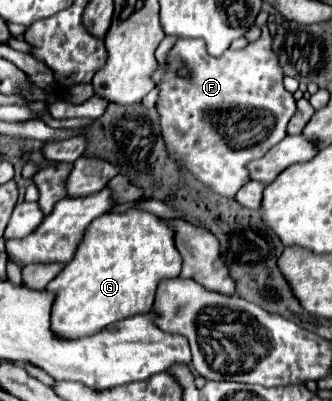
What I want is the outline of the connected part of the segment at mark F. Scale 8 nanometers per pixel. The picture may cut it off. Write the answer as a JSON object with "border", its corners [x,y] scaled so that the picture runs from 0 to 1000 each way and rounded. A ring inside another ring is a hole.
{"border":[[[792,65],[786,95],[732,125],[684,125],[672,140],[630,140],[611,100],[533,100],[503,140],[503,165],[473,170],[461,200],[479,214],[473,274],[485,289],[485,324],[509,374],[509,389],[557,409],[593,449],[642,469],[654,484],[702,494],[732,459],[744,459],[744,409],[768,394],[798,389],[828,359],[864,339],[864,309],[889,284],[889,249],[852,219],[852,175],[834,140],[816,125],[816,90]],[[563,165],[575,195],[539,195],[533,170]]]}

